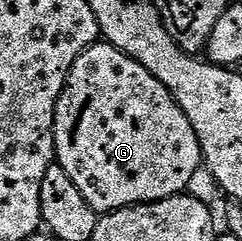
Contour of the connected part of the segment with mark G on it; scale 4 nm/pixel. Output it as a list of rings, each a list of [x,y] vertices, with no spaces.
[[[105,41],[91,45],[84,53],[80,53],[80,57],[72,65],[70,76],[66,79],[66,87],[58,99],[54,114],[54,157],[57,166],[62,167],[64,173],[68,173],[68,177],[72,177],[72,181],[76,185],[76,189],[80,189],[84,201],[88,201],[92,210],[99,213],[119,211],[125,207],[136,207],[139,203],[155,203],[173,195],[183,194],[187,190],[192,175],[204,163],[200,141],[196,137],[196,129],[192,129],[192,121],[188,121],[188,117],[184,117],[180,105],[172,97],[169,89],[156,77],[152,77],[152,73],[148,73],[148,69],[144,69],[144,65],[140,65],[135,59],[128,57],[123,51]]]

